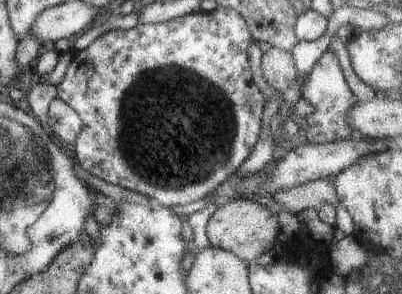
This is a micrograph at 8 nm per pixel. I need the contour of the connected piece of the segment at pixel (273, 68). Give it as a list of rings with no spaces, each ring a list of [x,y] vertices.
[[[273,46],[260,57],[260,71],[269,85],[281,92],[296,79],[295,62],[291,52]]]

